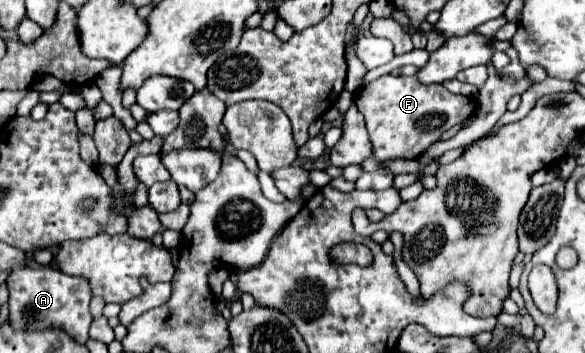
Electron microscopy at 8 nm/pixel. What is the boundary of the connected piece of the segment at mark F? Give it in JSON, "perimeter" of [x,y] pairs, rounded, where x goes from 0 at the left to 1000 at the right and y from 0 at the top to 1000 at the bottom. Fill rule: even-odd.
{"perimeter":[[[653,212],[622,241],[619,263],[609,269],[609,303],[626,337],[636,405],[636,445],[619,462],[619,484],[653,479],[653,462],[667,450],[718,445],[762,365],[797,343],[814,314],[814,292],[803,275],[776,269],[756,241],[721,241],[711,218],[687,212]]]}

